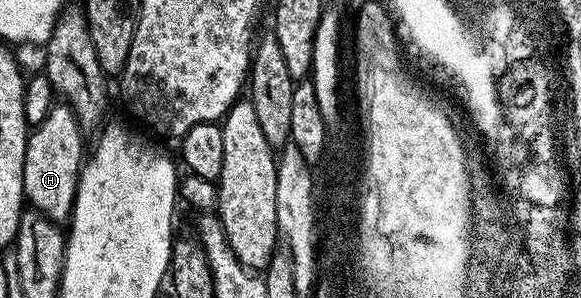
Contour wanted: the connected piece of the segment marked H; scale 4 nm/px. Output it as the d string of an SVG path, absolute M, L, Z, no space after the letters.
M59 102L51 107L49 114L45 114L41 123L34 125L33 131L27 137L25 166L23 167L23 194L26 203L34 211L45 214L56 222L70 221L71 209L75 207L75 191L79 188L79 174L85 163L85 148L83 152L81 135L83 134L73 110Z

